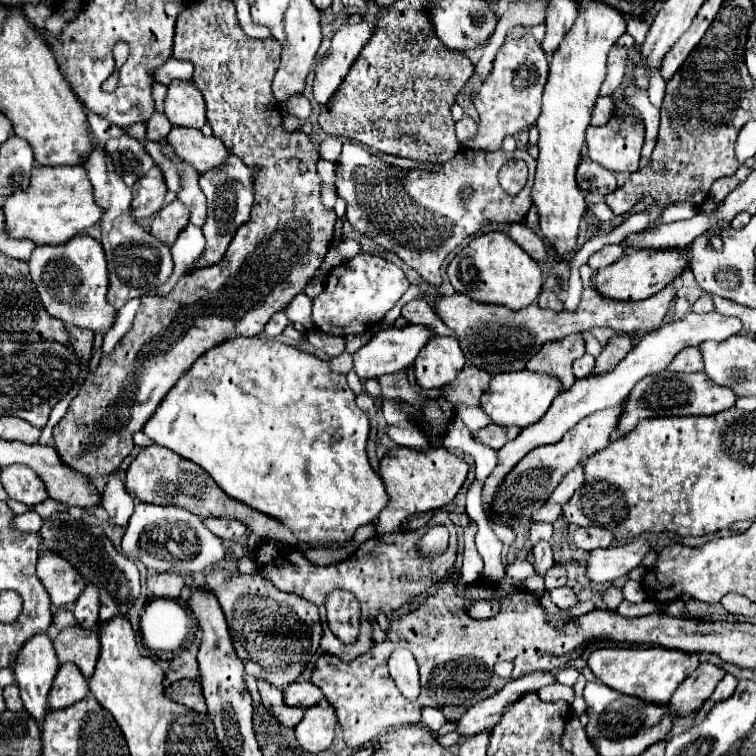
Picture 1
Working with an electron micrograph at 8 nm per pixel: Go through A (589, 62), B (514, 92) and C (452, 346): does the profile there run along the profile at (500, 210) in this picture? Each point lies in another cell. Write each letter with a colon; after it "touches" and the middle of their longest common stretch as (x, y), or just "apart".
A: touches (531, 197)
B: touches (480, 149)
C: apart

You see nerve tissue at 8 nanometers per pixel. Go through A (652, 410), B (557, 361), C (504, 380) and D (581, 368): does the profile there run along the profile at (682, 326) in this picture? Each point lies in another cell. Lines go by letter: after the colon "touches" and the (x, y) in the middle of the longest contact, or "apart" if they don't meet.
A: touches (645, 377)
B: touches (570, 386)
C: touches (545, 413)
D: touches (583, 377)

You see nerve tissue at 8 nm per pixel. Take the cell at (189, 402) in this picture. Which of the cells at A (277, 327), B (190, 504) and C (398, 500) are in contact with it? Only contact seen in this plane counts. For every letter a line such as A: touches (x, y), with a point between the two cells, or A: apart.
A: touches (269, 337)
B: touches (227, 493)
C: touches (386, 493)

